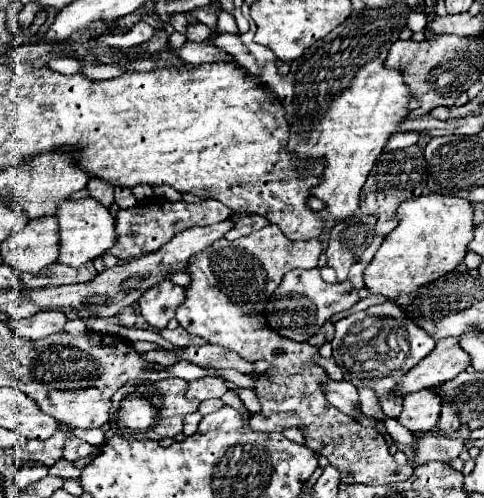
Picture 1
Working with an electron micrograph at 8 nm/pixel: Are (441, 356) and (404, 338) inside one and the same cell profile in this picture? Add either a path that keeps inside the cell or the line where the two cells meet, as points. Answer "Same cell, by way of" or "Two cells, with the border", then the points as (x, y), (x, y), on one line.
Two cells, with the border (403, 397), (398, 395), (394, 389), (402, 383), (405, 374), (412, 370), (413, 366), (416, 366), (434, 350), (436, 341)

